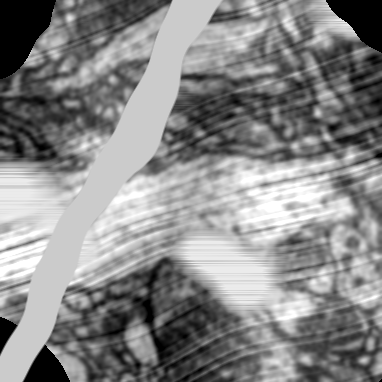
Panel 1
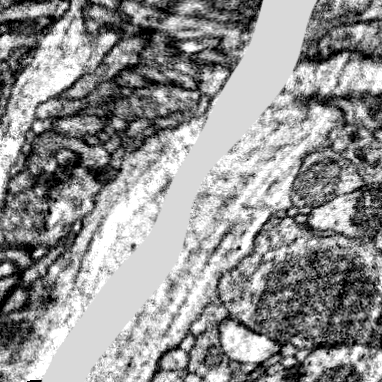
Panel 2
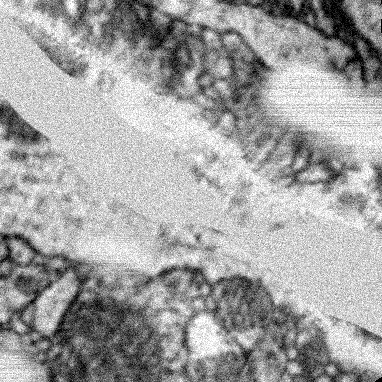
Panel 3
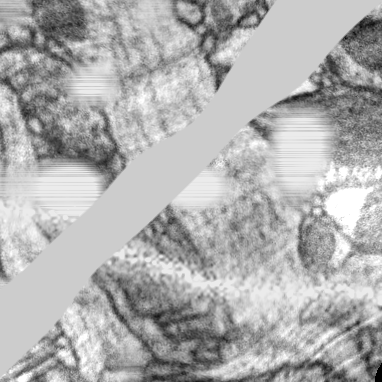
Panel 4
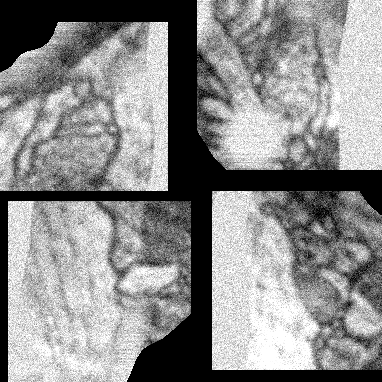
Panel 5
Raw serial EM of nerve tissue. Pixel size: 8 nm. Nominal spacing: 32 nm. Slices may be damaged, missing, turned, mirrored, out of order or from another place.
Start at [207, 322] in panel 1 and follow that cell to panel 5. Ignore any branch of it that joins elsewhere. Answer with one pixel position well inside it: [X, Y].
[177, 215]

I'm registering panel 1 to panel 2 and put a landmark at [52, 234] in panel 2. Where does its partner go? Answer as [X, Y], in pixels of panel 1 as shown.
[62, 150]

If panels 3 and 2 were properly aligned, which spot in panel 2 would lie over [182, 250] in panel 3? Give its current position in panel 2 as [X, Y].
[246, 222]

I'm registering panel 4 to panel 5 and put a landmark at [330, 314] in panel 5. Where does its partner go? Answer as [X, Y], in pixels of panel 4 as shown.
[315, 223]

